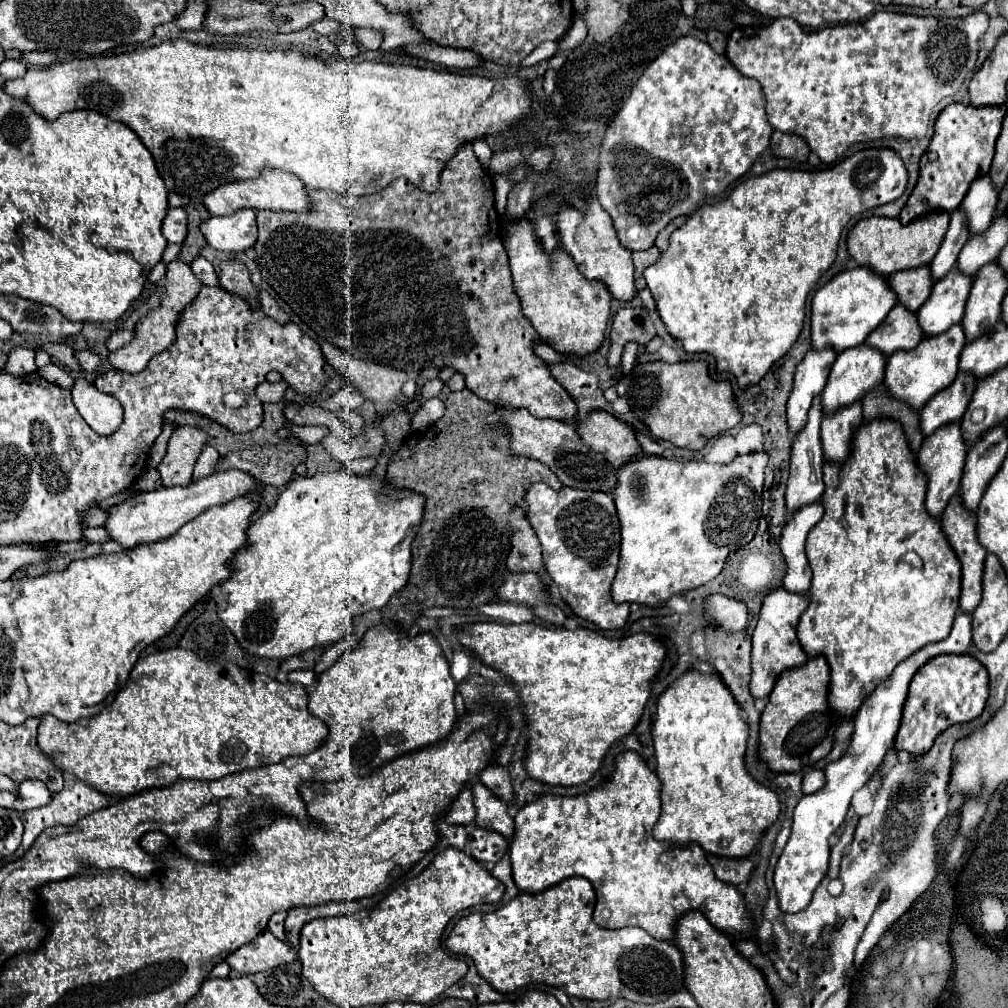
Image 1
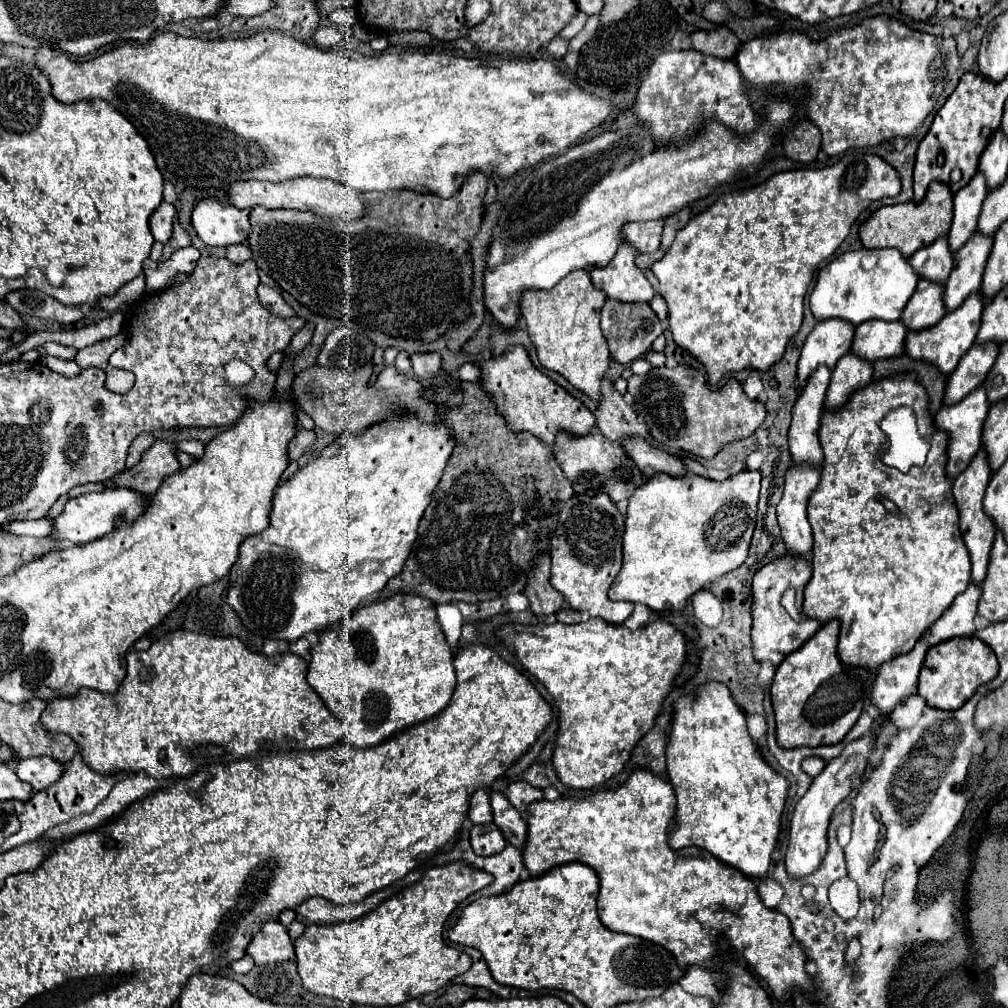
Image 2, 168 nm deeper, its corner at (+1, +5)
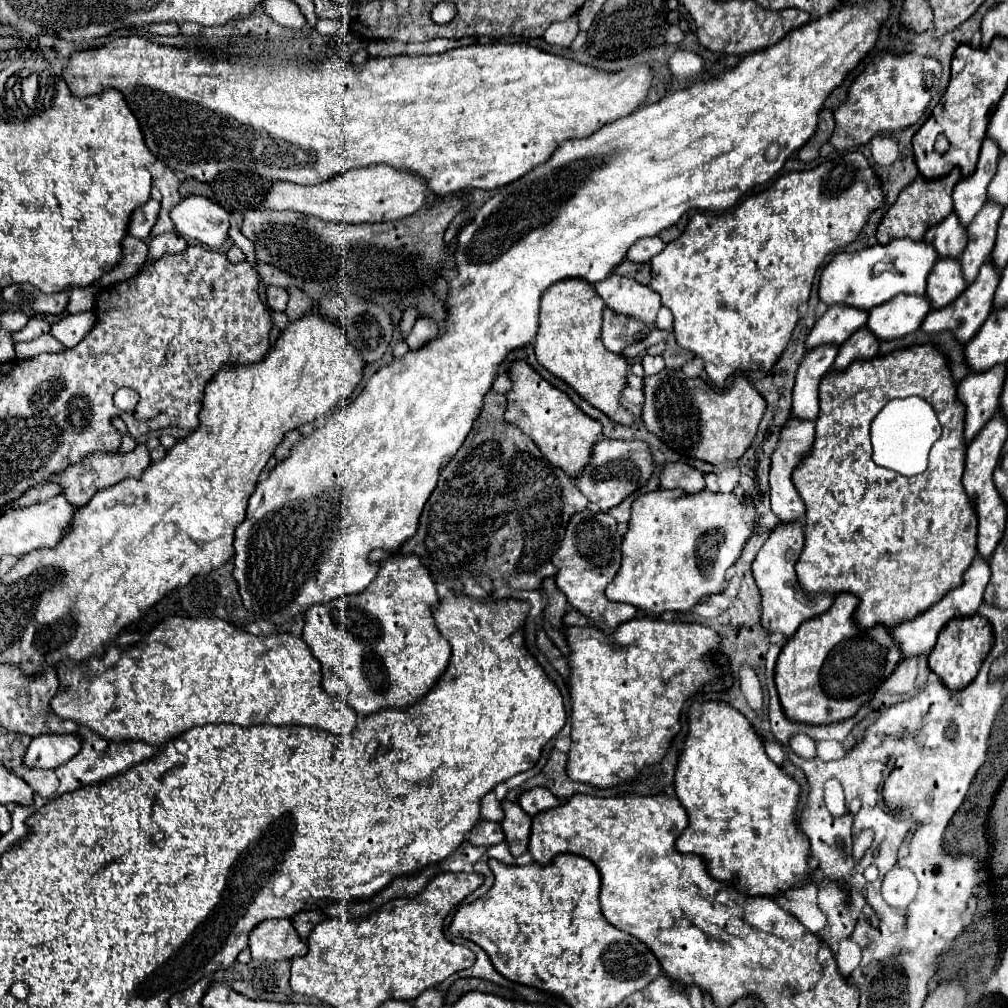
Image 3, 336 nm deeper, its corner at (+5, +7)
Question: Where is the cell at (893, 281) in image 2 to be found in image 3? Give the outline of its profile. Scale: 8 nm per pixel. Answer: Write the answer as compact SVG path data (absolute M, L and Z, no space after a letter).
M893 240L883 246L885 252L895 252L891 260L891 268L883 274L873 274L873 266L881 262L881 246L869 246L857 252L839 252L831 258L831 262L823 268L817 296L823 304L849 304L859 310L871 310L871 306L881 306L899 294L923 294L925 280L931 272L933 264L937 262L937 254L925 242L911 242L911 240Z

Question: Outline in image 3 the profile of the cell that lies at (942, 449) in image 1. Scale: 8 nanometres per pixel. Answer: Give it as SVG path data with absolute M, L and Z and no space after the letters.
M1007 364L993 366L985 372L967 374L957 386L957 400L965 406L965 442L971 442L977 432L991 420L999 408Z

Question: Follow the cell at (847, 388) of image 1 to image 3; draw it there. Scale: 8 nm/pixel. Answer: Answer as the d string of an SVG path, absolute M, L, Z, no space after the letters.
M901 294L885 306L875 306L875 310L869 310L865 328L881 342L897 340L915 332L921 326L923 318L929 314L929 310L931 306L927 298Z

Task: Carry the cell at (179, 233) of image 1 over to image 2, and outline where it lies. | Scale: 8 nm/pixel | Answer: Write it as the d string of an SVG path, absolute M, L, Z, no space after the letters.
M161 202L159 208L151 214L149 228L151 228L151 234L153 234L155 242L165 244L171 238L173 216L175 216L175 206L173 204L167 204L167 202Z

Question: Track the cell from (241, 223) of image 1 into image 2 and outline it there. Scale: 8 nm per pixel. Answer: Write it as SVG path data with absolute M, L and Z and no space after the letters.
M201 200L191 214L191 224L197 236L209 246L241 244L251 232L249 210L215 200Z

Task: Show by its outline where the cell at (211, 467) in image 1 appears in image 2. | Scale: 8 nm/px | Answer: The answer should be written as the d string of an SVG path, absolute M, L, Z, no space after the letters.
M185 440L185 442L179 442L179 450L187 452L191 456L201 456L205 450L205 444L197 442L197 440Z

